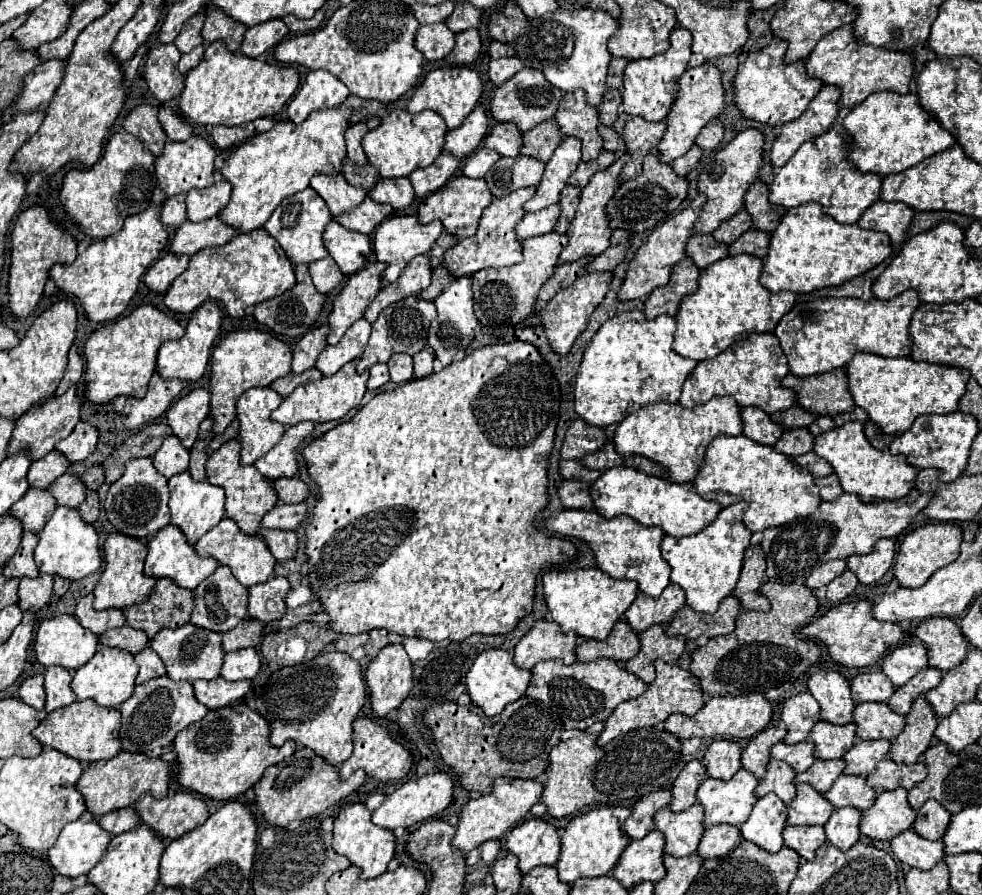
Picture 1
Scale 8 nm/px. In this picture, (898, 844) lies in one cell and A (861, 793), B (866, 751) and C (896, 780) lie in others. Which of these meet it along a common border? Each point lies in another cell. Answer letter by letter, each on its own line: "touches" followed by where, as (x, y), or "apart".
A: apart
B: apart
C: apart

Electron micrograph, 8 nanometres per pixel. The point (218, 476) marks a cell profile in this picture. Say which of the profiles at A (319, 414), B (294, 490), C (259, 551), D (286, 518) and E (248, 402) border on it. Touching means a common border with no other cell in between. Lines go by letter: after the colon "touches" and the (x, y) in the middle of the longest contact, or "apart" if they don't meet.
A: apart
B: touches (274, 490)
C: touches (238, 527)
D: touches (265, 514)
E: touches (239, 455)

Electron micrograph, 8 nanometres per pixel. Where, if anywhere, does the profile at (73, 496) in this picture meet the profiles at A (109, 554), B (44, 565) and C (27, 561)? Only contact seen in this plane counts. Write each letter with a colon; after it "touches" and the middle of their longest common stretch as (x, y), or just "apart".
A: apart
B: touches (65, 506)
C: apart

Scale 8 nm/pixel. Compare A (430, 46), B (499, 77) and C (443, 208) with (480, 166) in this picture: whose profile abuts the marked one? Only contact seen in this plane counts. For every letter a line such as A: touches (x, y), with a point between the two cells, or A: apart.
A: apart
B: apart
C: touches (469, 177)

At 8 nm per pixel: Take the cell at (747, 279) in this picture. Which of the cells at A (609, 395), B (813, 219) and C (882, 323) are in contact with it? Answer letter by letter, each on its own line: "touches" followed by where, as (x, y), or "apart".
A: touches (672, 344)
B: touches (760, 281)
C: touches (782, 317)

